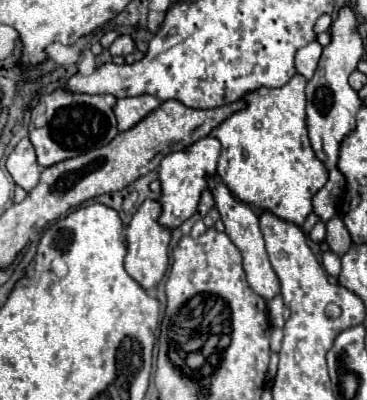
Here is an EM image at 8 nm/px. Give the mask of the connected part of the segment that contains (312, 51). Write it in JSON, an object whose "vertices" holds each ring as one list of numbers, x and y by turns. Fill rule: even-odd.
{"vertices":[[312,41,308,43,306,47,302,47,298,53,296,53,296,71,300,75,304,75,306,79,310,79,316,71,316,65,320,61,320,53,322,53,322,45,318,41]]}

